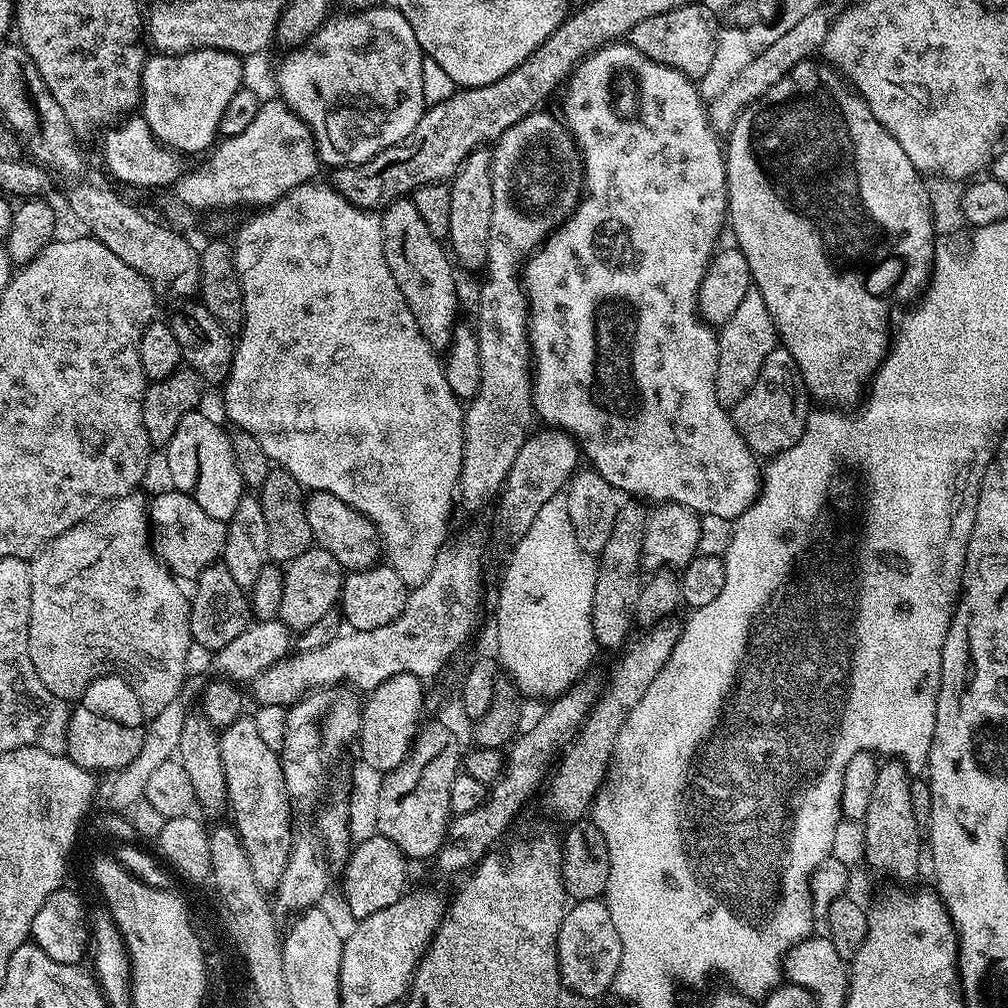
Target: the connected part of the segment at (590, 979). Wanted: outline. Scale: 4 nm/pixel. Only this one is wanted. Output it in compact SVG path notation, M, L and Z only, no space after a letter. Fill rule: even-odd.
M603 899L577 900L565 911L562 926L558 930L556 957L560 967L560 982L567 991L569 988L574 995L592 1000L611 989L622 958L622 942L618 938L618 930L614 930L614 918L610 918L610 910Z

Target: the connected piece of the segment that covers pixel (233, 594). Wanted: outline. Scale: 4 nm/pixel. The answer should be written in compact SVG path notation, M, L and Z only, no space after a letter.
M223 563L211 564L202 570L194 581L196 593L191 593L188 610L188 625L193 641L208 648L209 653L222 650L233 638L238 638L242 630L246 630L250 623L250 600L246 589L234 582L233 575L224 567Z

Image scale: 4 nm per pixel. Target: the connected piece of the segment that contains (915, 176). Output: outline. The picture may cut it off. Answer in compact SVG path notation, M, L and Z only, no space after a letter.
M820 58L798 62L781 80L774 82L766 94L740 111L732 131L726 136L724 165L728 179L730 232L732 228L736 235L735 247L740 249L750 266L755 291L762 294L762 302L766 302L766 310L770 310L779 343L792 355L794 362L798 362L798 370L813 401L825 400L828 406L855 405L865 395L872 376L890 347L888 299L892 292L896 292L898 299L912 302L923 293L932 279L932 262L936 259L938 237L932 225L932 196L924 185L925 177L912 165L910 158L906 158L906 150L898 146L882 122L874 118L870 106L860 97L859 92L831 64Z

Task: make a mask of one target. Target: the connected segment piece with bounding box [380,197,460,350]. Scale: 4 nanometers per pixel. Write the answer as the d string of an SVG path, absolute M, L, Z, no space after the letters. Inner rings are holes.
M397 197L385 205L380 214L380 225L383 228L386 264L390 267L406 304L410 306L419 330L433 348L447 349L452 341L460 305L455 292L456 270L445 245L439 237L430 233L409 197Z

